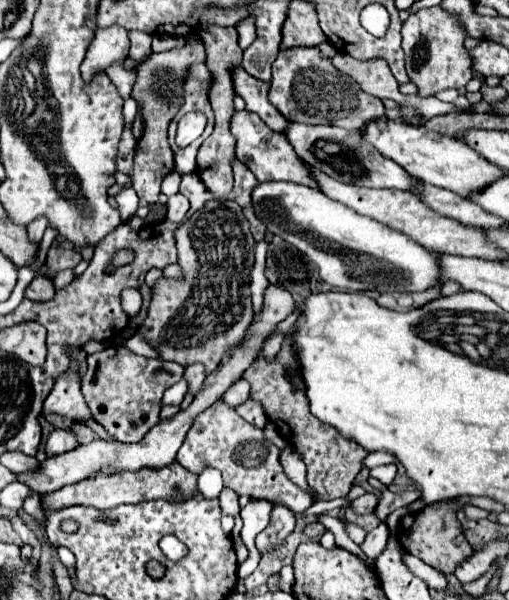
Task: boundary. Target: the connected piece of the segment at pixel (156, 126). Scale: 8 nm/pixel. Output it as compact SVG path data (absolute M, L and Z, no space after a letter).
M186 36L186 44L182 48L172 48L168 52L152 54L152 58L148 62L138 64L138 78L136 78L132 96L136 98L138 104L144 106L146 128L136 146L130 182L132 182L132 188L136 190L138 198L144 198L150 204L158 202L160 184L162 184L164 176L174 170L174 156L168 146L166 128L182 106L182 82L186 78L186 70L192 64L204 62L204 60L206 60L206 52L204 52L204 42L200 40L200 36Z

